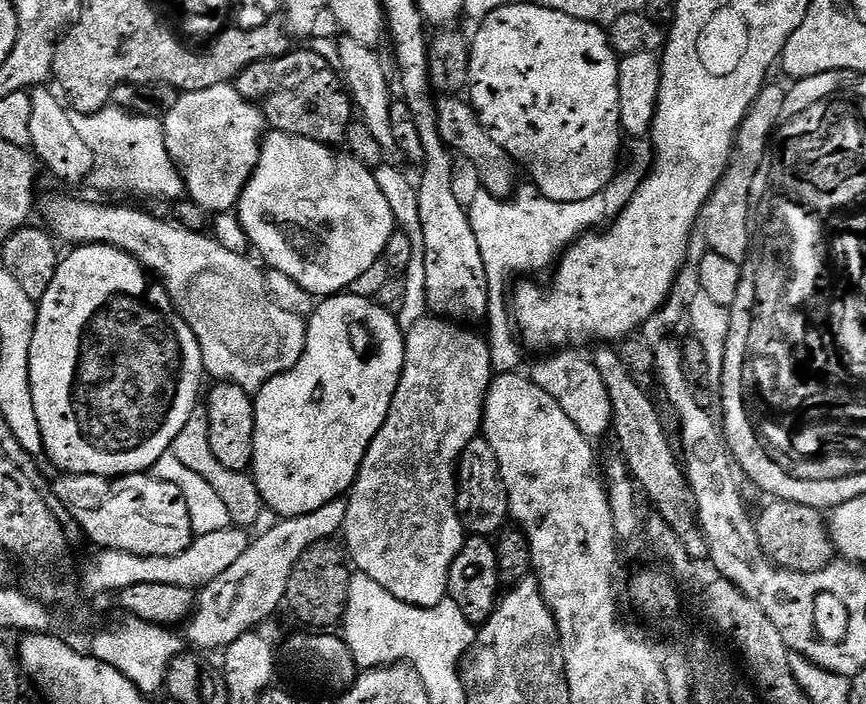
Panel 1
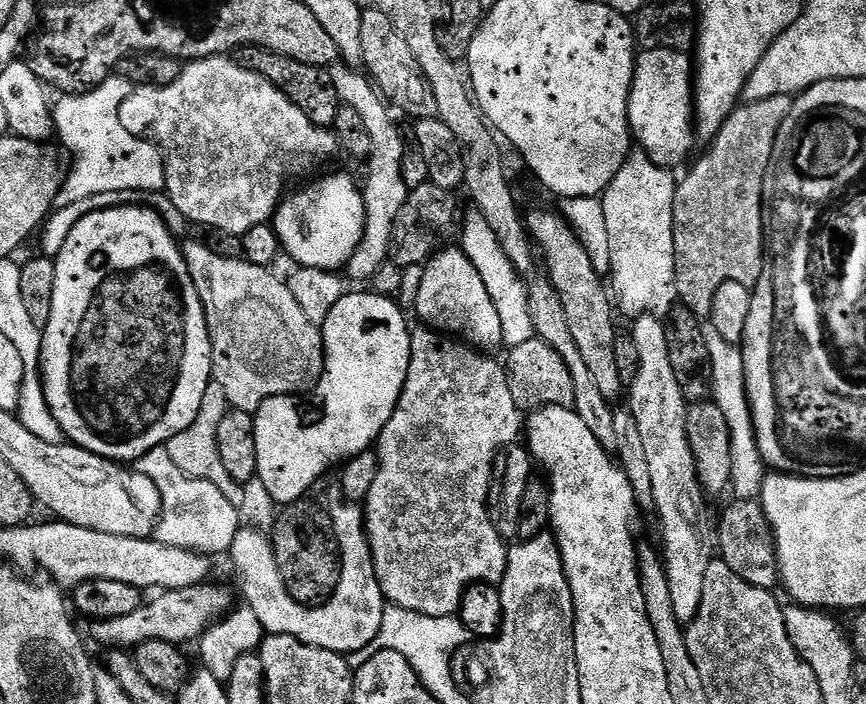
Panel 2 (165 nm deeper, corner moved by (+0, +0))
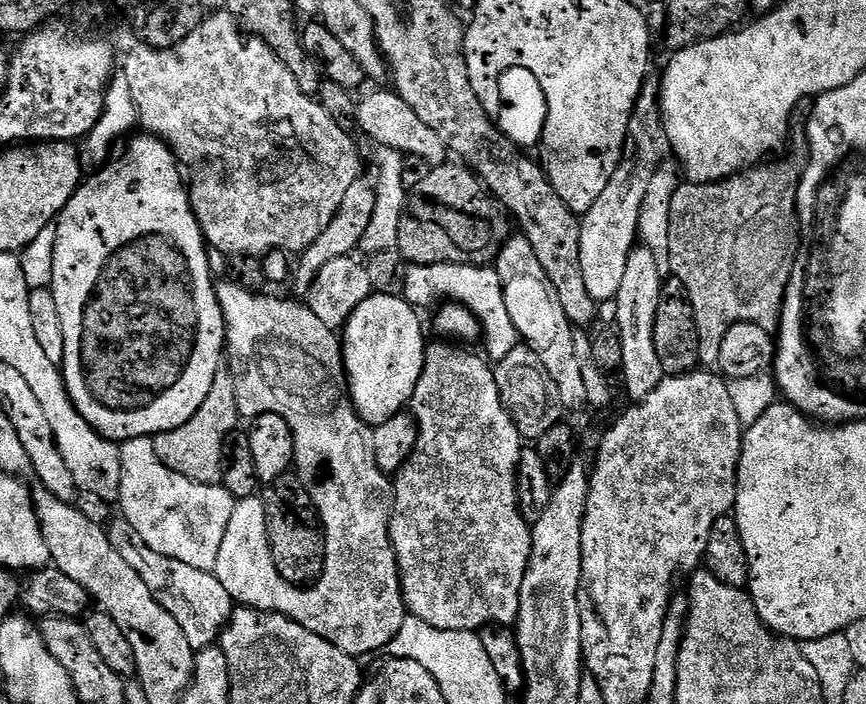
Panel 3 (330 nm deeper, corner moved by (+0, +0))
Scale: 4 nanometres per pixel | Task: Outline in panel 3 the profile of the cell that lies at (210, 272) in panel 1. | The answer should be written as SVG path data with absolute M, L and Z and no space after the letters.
M229 282L217 283L216 297L220 303L220 309L224 315L224 338L226 341L226 366L232 371L234 378L234 398L238 398L238 410L241 417L255 418L262 414L278 414L292 428L292 438L295 444L294 448L294 468L298 473L300 480L306 486L310 498L316 507L316 513L320 516L320 522L324 526L324 541L326 542L326 558L324 559L324 573L320 575L319 580L311 586L297 586L295 584L286 584L275 582L268 584L268 572L270 576L270 565L272 555L268 549L268 531L264 521L264 501L260 498L242 500L237 503L234 514L230 518L230 526L226 526L226 538L222 538L222 550L218 550L218 562L216 563L216 577L222 586L226 586L226 592L237 605L246 608L256 608L260 612L277 612L282 614L288 620L295 624L300 624L306 630L326 638L338 650L342 650L348 656L363 658L367 652L376 652L379 648L387 649L392 640L402 630L406 619L406 609L404 607L404 591L400 585L400 568L396 565L396 555L394 546L390 538L390 518L392 517L392 507L396 490L389 473L378 470L378 458L374 458L374 434L373 425L361 420L356 408L352 404L352 398L348 395L348 374L344 370L344 354L342 351L342 340L338 335L337 329L326 326L326 322L318 319L318 314L310 310L307 303L300 302L295 304L292 300L279 300L276 296L264 296L260 292L249 292L240 284Z

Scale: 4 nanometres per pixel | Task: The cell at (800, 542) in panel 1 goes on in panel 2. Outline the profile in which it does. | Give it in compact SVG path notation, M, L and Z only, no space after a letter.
M733 499L732 505L718 516L718 556L742 578L742 582L750 582L750 586L775 589L778 584L776 571L776 539L772 536L772 528L764 507L757 500Z

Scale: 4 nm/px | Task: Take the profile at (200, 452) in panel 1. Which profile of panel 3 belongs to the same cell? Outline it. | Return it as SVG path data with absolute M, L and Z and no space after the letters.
M221 366L214 374L214 386L210 386L210 394L206 394L206 402L202 402L202 406L198 406L198 414L194 414L194 418L190 418L190 422L186 422L186 426L178 426L178 430L166 430L153 436L154 450L160 461L170 470L199 484L220 484L222 481L222 446L229 434L237 431L239 424L236 423L241 423L241 420L238 398L234 398L232 371L227 366Z

